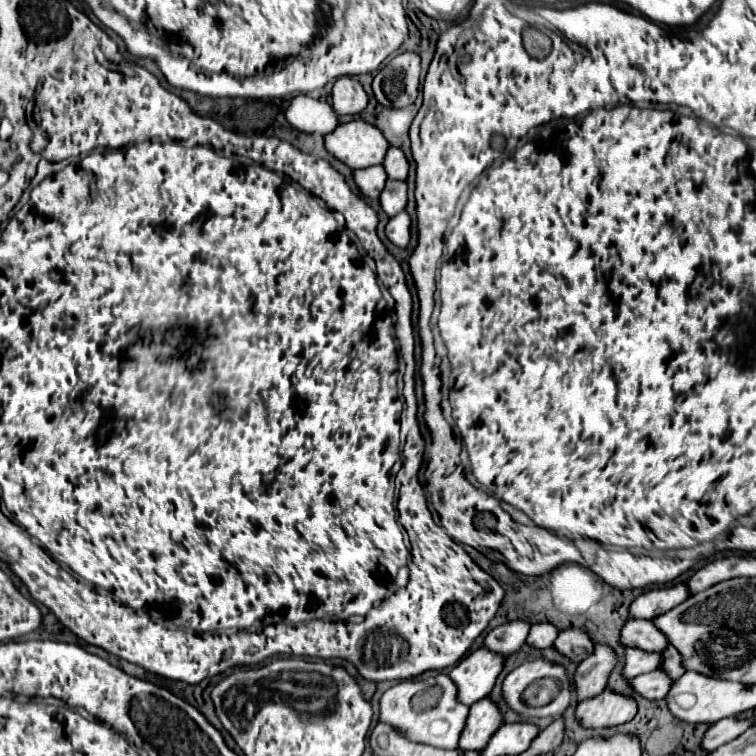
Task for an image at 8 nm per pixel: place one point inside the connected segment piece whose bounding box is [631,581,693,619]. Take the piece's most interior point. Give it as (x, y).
(655, 602)

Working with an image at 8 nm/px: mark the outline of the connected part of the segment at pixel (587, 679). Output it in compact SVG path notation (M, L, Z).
M597 643L593 655L583 659L575 673L575 695L579 697L579 701L605 691L609 675L619 667L619 663L621 659L615 649L605 643Z

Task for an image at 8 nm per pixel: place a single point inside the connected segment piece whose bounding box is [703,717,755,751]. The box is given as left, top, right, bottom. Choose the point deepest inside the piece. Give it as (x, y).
(727, 729)

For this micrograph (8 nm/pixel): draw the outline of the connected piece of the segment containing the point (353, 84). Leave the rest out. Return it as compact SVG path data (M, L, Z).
M343 77L337 79L333 85L331 103L339 115L355 115L367 107L369 97L357 79Z

